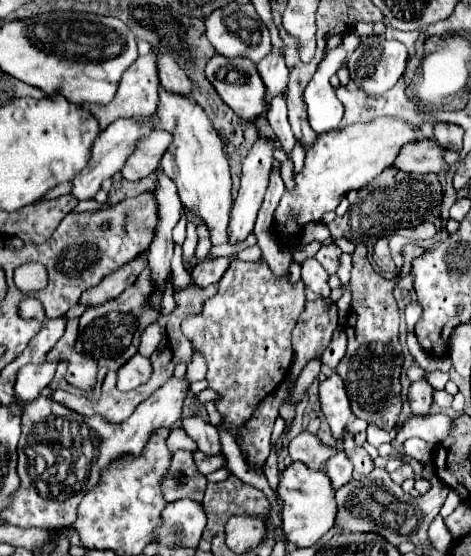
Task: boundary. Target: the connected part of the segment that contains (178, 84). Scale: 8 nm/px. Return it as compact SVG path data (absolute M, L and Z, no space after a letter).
M154 50L154 52L158 54L160 84L166 90L172 90L174 94L184 94L186 98L192 98L192 82L188 80L184 70L180 70L180 66L176 66L176 60L172 56L160 54L158 50Z

